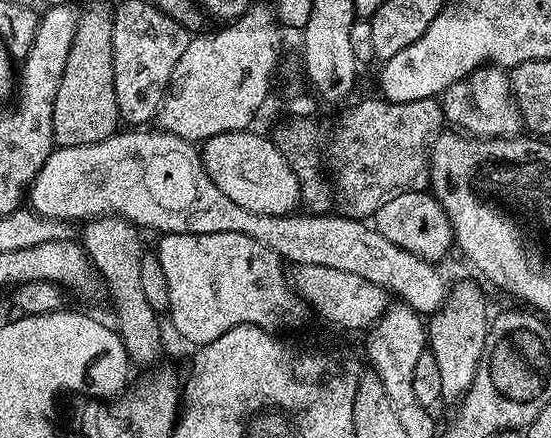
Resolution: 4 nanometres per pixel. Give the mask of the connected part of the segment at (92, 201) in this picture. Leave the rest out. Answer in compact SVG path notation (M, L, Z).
M123 129L120 130L118 133L114 135L110 135L108 139L105 141L97 141L93 145L81 145L80 147L61 147L56 146L54 150L52 150L51 155L48 157L48 159L45 161L45 165L39 172L37 173L37 177L31 182L30 188L29 188L29 207L30 210L33 210L38 213L38 215L44 215L45 217L53 218L53 219L70 219L72 221L90 221L92 219L100 218L104 215L120 215L123 219L127 219L129 222L134 223L136 227L140 229L146 229L148 227L151 231L163 231L159 233L166 233L168 236L171 237L194 237L196 235L208 235L209 233L245 233L245 237L253 237L253 241L261 241L261 245L265 245L269 249L273 249L276 251L277 254L279 254L279 258L286 261L288 264L291 265L298 265L300 267L304 267L305 265L326 265L329 269L341 269L344 271L344 273L357 273L357 277L365 277L365 281L373 281L375 285L378 287L385 288L386 291L388 291L392 296L395 295L397 298L396 300L402 301L406 306L413 308L418 315L424 316L424 317L430 317L432 316L436 311L439 311L443 308L443 304L447 300L447 295L449 292L448 284L443 284L443 279L441 276L439 276L439 271L434 262L428 261L426 259L422 259L421 257L417 257L413 253L409 253L405 249L401 249L397 245L393 245L393 241L389 241L386 239L386 237L381 237L381 233L379 231L376 231L374 226L368 225L367 227L365 224L366 222L360 221L358 218L355 217L348 217L346 214L338 213L339 215L331 215L332 213L306 213L307 215L299 215L300 213L292 213L289 215L265 215L263 213L249 213L249 209L241 209L241 205L237 205L237 201L229 201L229 197L225 197L225 193L221 193L221 189L217 189L217 185L213 185L213 177L209 177L209 173L205 169L205 165L203 164L203 156L201 154L200 148L196 146L194 143L190 143L189 141L185 141L181 137L177 137L173 133L169 133L168 131L160 131L158 129L152 129L152 131L147 131L151 129Z

